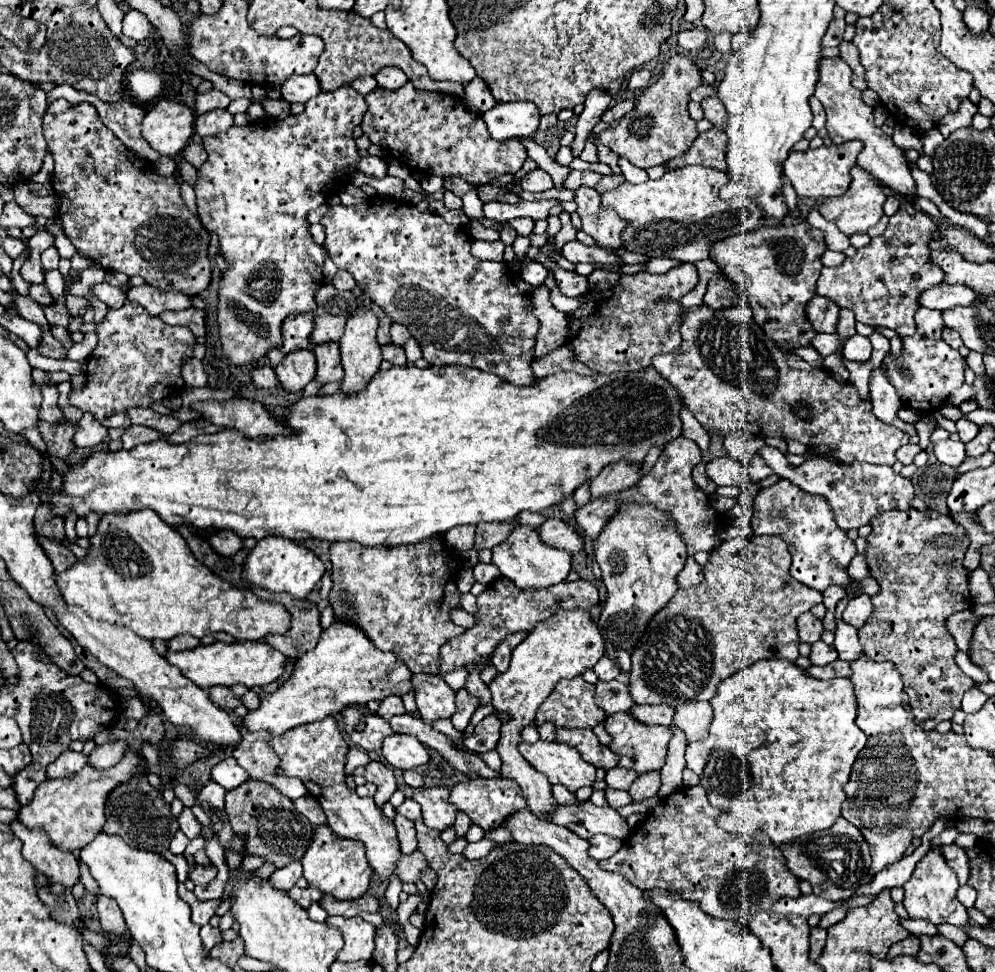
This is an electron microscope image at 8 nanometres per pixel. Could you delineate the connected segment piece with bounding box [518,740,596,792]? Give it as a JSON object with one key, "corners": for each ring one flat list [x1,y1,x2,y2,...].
{"corners":[[538,740,536,744,522,742,518,748,538,772,548,776,550,784,564,784,570,792,576,792,582,786,592,786,596,780,596,768,568,744]]}

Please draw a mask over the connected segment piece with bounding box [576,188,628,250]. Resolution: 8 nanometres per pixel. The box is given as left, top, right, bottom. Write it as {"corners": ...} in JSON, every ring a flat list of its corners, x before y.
{"corners":[[592,188,576,190,578,214,582,218,582,230,594,238,600,248,618,250,624,246,622,232,628,226,626,220,616,216,616,210,604,210,600,204,600,194]]}

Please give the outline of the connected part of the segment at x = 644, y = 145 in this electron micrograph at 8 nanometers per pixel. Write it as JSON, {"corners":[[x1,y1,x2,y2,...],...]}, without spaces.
{"corners":[[674,54,656,82,636,96,636,106,632,112,624,114,614,126,606,128,596,136,596,142,610,148,618,156,626,156,638,168,652,168,664,164,680,154,686,154,692,142,698,138,696,122,688,114,690,92,702,84,698,64,682,54]]}

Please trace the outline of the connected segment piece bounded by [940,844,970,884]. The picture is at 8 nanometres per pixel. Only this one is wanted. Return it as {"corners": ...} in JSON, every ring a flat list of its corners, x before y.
{"corners":[[950,844,950,846,944,846,940,848,944,860,948,862,948,866,956,872,958,876,958,882,960,884,966,884,968,880,968,874,970,874,970,866,968,866,968,856,964,852,964,848,956,846,956,844]]}

